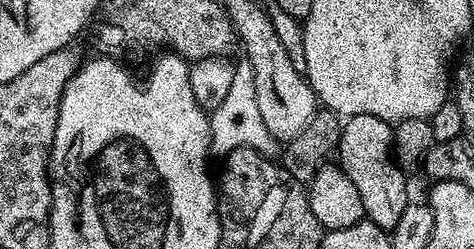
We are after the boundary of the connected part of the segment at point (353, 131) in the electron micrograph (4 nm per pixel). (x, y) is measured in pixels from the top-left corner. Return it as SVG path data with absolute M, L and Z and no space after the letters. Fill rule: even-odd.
M353 115L342 124L337 148L338 166L357 185L364 206L364 216L378 227L393 229L401 221L401 213L409 206L408 176L395 162L393 127L386 119L372 115Z

